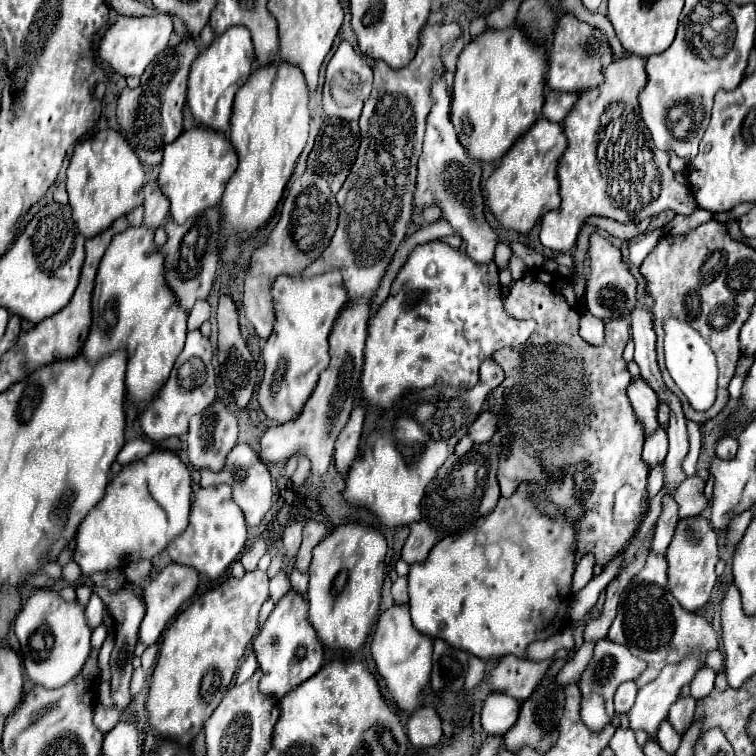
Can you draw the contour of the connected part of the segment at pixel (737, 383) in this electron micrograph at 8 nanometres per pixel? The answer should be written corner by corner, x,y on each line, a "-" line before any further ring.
746,372
742,376
735,376
731,379
729,386
728,386
728,392
731,399
739,399
741,396
741,390
744,384
744,380
747,376
748,372

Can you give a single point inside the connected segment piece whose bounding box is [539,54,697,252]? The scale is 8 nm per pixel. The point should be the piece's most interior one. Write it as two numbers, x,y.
605,125

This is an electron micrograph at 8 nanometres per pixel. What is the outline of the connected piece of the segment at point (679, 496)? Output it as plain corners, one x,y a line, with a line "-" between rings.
697,474
687,476
681,486
675,490
675,500
679,504
679,516
681,518
689,518
689,516
697,516
703,512
703,508
709,504
705,494
705,480
699,478

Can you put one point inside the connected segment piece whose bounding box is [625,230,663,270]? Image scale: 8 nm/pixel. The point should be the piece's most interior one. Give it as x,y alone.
640,248

